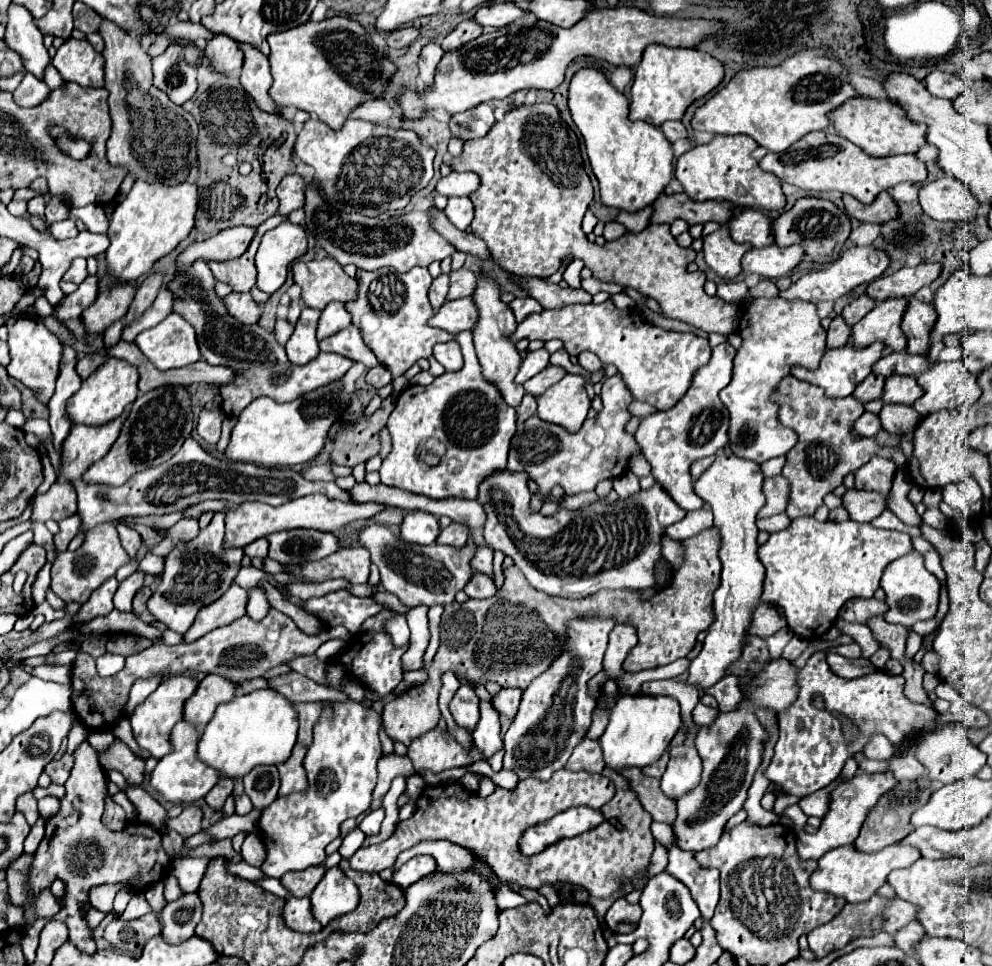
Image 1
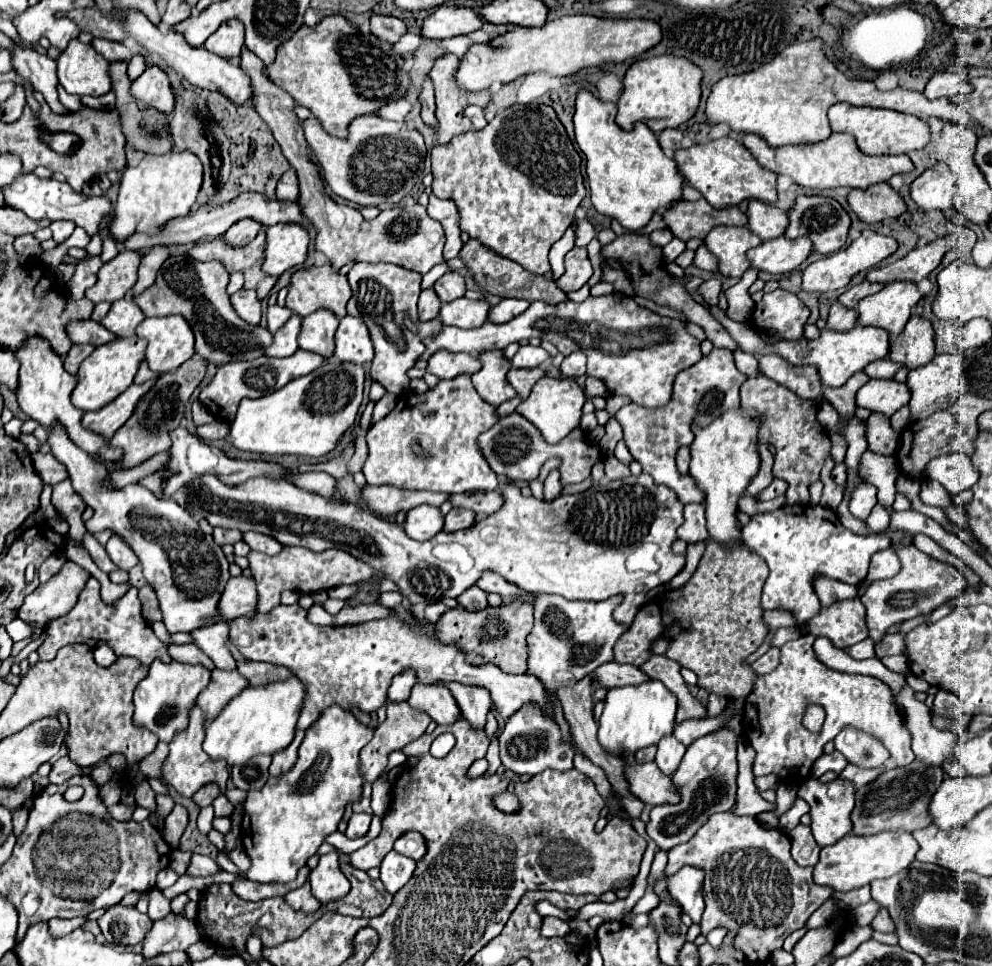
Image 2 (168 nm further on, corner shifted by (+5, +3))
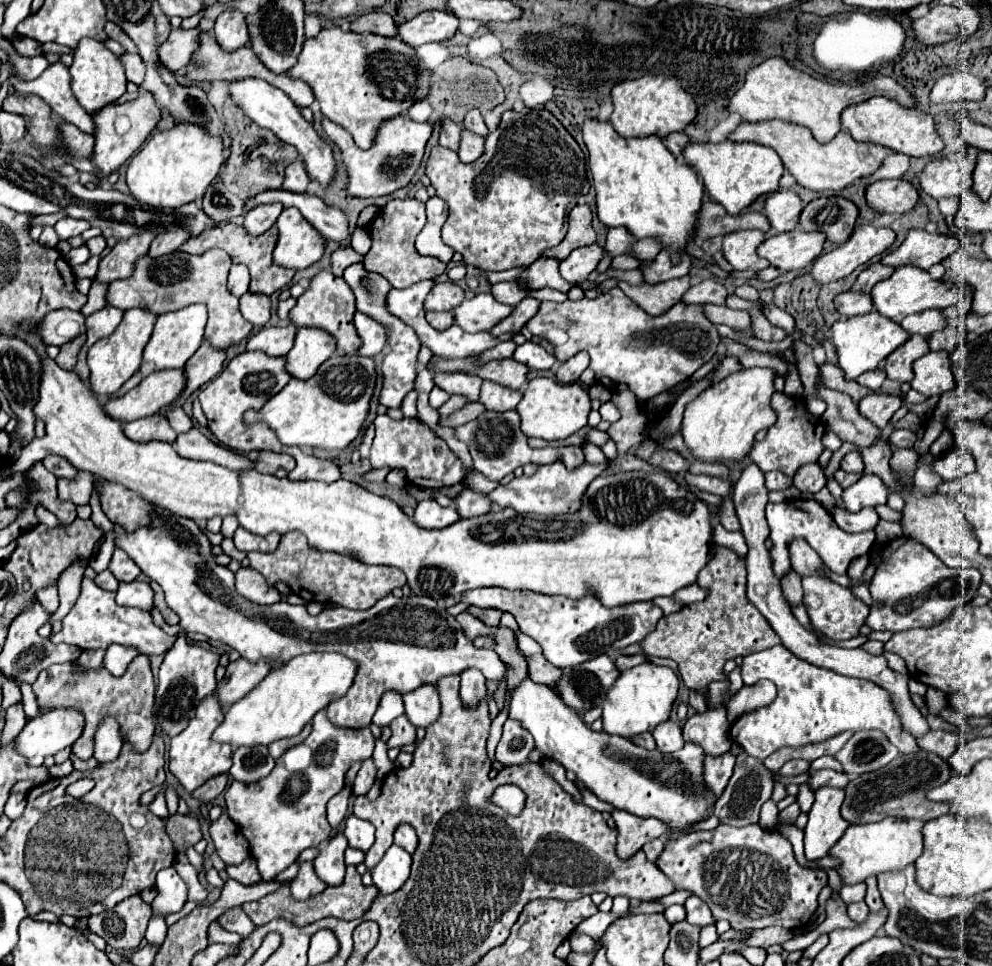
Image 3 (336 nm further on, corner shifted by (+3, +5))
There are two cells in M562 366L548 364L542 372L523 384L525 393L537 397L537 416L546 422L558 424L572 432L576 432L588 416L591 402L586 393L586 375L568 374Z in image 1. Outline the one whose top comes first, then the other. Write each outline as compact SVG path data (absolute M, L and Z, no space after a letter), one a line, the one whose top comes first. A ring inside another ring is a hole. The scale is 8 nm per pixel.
M549 363L542 372L536 374L534 378L527 380L527 382L523 384L523 388L525 393L539 397L541 394L544 394L550 386L554 386L556 382L560 382L568 373L569 371L565 370L562 366L556 366Z
M567 374L537 397L537 416L576 432L588 416L591 402L586 393L586 375Z

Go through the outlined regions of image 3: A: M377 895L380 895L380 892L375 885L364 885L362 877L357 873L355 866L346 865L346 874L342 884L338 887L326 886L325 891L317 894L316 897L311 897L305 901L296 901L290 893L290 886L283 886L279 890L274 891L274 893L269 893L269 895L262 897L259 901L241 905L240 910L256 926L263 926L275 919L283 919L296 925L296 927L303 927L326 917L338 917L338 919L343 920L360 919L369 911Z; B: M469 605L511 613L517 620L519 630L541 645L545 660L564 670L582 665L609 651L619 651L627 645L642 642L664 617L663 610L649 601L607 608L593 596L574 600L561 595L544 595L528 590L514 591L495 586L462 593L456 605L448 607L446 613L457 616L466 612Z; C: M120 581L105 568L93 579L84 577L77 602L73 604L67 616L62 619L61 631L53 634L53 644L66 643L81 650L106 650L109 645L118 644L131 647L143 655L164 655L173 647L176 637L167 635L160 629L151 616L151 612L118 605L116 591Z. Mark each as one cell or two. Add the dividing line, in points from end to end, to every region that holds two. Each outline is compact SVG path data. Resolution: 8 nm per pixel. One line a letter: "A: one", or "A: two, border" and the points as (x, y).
A: one
B: one
C: two, border (94, 579), (94, 582), (101, 588), (115, 592)

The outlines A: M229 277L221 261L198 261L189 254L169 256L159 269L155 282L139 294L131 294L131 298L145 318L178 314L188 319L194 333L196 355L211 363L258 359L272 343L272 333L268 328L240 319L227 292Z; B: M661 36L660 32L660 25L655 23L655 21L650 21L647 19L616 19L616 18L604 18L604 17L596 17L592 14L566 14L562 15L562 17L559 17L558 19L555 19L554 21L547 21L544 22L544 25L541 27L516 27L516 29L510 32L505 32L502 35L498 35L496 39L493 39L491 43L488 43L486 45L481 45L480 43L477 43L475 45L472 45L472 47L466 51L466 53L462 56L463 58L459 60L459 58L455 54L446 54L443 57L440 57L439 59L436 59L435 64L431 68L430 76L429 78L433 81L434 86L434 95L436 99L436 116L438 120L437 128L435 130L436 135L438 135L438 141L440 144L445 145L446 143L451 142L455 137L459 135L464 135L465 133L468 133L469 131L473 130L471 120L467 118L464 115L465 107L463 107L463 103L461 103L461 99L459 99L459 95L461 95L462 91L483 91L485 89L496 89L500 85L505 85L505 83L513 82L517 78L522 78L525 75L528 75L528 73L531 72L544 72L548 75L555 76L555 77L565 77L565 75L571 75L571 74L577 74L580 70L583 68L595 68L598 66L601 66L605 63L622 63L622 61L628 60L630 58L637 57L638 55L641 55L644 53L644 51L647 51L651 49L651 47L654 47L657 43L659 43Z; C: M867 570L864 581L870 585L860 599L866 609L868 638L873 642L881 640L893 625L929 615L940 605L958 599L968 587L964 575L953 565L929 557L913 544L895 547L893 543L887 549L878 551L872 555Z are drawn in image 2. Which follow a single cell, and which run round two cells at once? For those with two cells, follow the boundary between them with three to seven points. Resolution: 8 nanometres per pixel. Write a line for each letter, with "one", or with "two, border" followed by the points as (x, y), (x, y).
A: one
B: two, border (460, 60), (454, 78), (462, 90)
C: two, border (895, 547), (894, 550), (900, 565), (899, 570), (893, 576), (874, 580), (870, 584)

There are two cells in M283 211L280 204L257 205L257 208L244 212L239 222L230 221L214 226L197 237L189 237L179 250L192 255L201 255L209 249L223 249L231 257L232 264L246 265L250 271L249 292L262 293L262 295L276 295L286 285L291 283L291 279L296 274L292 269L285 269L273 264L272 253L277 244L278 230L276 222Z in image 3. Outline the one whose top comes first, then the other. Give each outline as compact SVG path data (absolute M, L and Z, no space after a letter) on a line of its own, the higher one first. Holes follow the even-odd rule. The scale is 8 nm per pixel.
M280 204L257 205L257 208L244 212L239 221L247 233L251 236L259 236L266 233L269 228L276 226L277 219L283 211Z
M230 221L214 226L203 233L197 234L197 237L189 237L179 250L192 255L201 255L209 249L223 249L231 257L232 264L246 265L250 271L249 292L262 293L262 295L276 295L286 285L291 283L291 279L296 274L292 269L285 269L273 264L272 253L277 244L278 230L276 226L269 228L266 233L259 236L251 236L245 228L237 221Z

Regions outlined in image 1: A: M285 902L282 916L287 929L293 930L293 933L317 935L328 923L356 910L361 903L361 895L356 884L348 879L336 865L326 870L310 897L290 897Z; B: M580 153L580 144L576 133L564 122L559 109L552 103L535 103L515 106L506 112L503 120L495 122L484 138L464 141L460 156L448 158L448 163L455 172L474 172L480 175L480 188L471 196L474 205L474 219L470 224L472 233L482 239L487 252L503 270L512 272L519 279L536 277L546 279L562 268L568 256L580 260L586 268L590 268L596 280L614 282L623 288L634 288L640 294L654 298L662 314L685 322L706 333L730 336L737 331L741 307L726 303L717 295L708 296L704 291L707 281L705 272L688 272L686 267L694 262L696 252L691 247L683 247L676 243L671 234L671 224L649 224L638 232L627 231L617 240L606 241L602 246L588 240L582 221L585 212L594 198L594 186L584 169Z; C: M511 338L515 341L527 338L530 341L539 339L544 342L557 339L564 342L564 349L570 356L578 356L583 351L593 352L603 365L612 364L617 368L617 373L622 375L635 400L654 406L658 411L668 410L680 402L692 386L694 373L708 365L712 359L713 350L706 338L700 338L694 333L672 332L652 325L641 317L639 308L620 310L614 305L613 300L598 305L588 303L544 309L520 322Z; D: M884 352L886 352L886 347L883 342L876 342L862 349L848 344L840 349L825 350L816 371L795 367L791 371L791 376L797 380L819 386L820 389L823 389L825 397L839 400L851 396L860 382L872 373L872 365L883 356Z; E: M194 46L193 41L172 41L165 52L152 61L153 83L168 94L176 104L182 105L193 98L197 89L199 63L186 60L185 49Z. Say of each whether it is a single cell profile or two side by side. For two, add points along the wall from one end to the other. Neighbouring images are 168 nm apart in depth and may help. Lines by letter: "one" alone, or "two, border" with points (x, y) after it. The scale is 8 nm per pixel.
A: two, border (309, 897), (312, 916), (323, 926)
B: one
C: one
D: one
E: one

